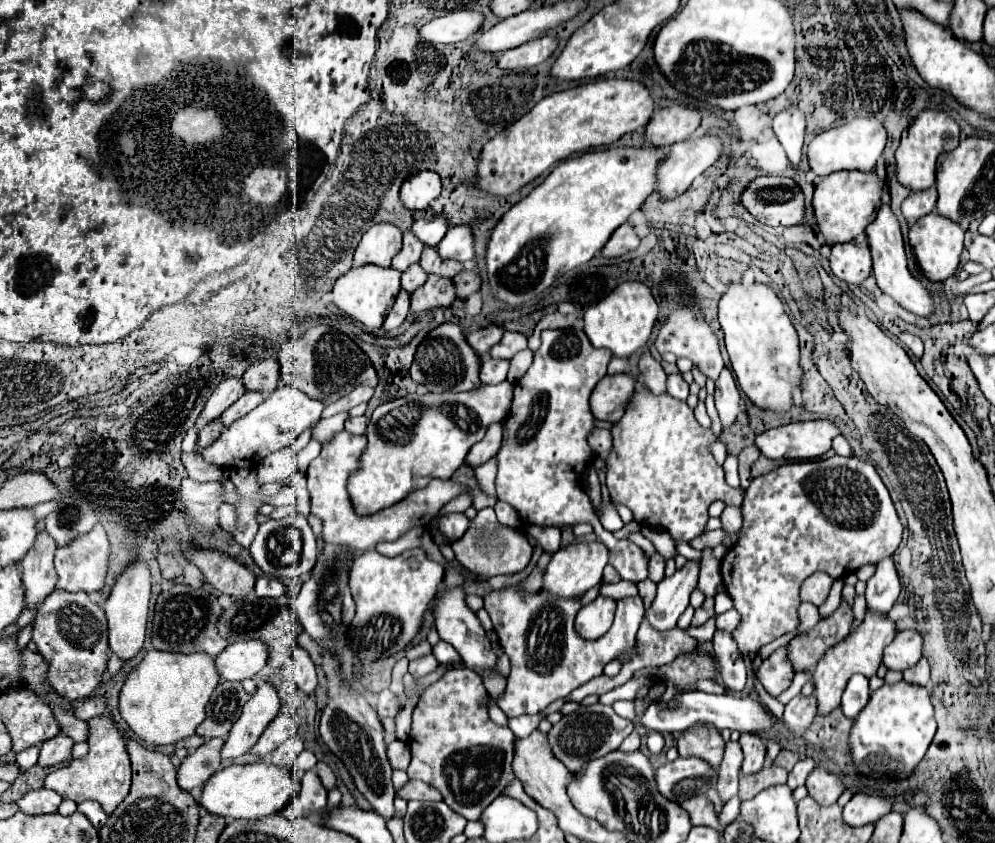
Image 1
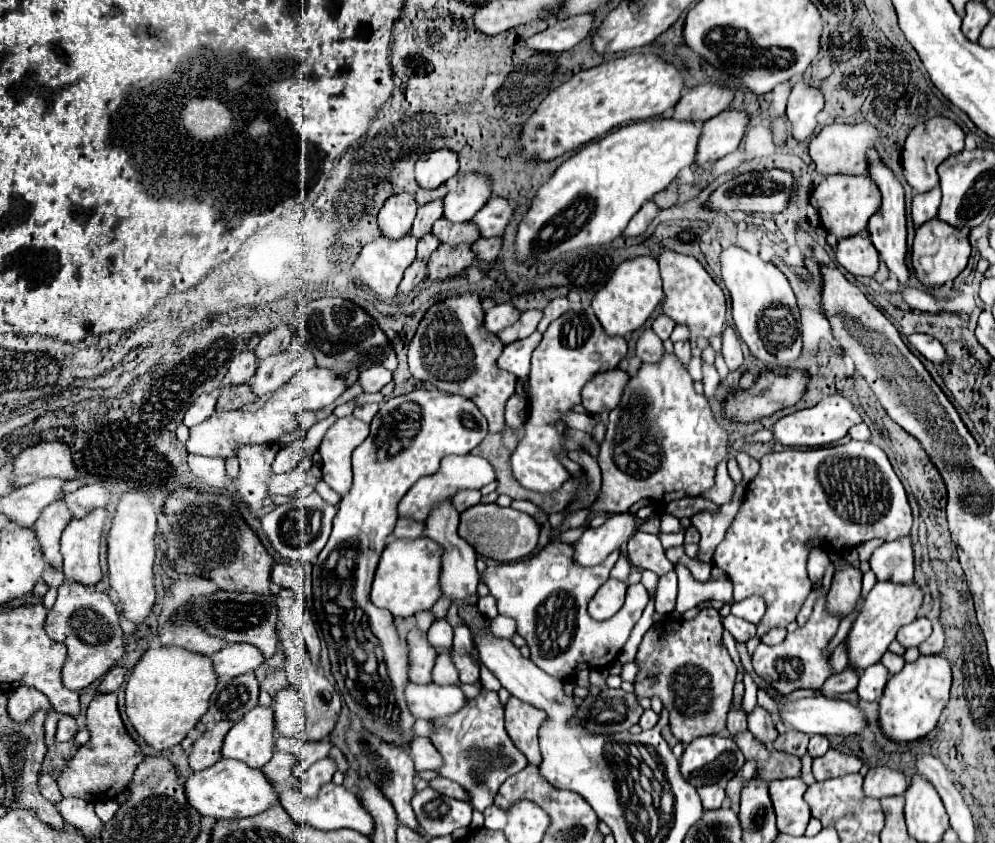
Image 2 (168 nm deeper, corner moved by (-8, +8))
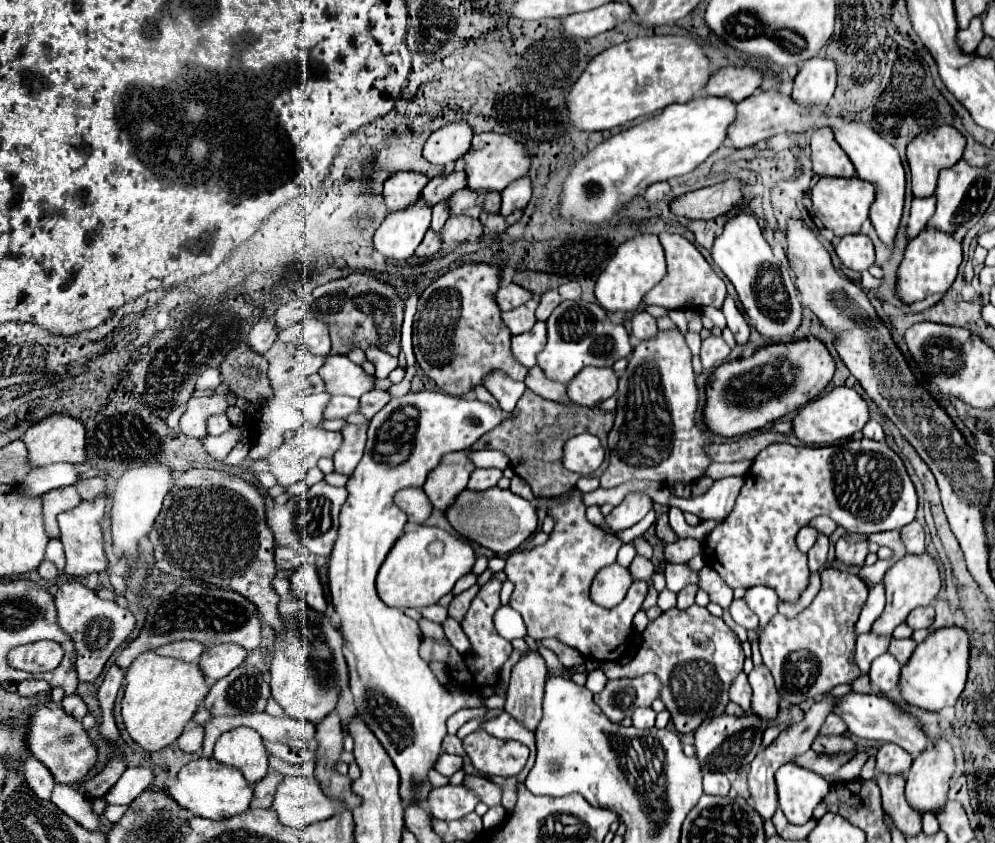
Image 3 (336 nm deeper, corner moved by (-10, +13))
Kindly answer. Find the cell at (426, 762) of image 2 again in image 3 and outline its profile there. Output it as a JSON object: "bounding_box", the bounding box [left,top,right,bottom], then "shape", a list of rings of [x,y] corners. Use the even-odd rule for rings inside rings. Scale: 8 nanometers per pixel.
{"bounding_box":[436,753,464,775],"shape":[[[442,753],[442,757],[438,759],[438,763],[436,763],[436,771],[438,773],[442,773],[442,775],[454,775],[456,771],[460,771],[462,769],[462,763],[464,763],[464,759],[462,757],[458,757],[458,755],[448,755],[448,753]]]}

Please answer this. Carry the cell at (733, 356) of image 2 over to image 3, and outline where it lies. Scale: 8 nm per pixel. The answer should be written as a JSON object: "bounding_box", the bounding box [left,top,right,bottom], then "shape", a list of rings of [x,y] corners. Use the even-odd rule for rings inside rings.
{"bounding_box":[722,295,750,343],"shape":[[[730,295],[726,297],[726,301],[722,305],[722,313],[726,315],[728,327],[732,329],[734,337],[736,337],[736,343],[746,343],[748,335],[750,335],[750,325],[746,321],[746,317],[740,313],[740,309],[736,307],[736,301]]]}

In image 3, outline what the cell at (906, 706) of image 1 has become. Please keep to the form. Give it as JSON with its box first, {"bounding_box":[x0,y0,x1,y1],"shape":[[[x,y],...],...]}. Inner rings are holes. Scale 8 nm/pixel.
{"bounding_box":[900,627,970,711],"shape":[[[942,627],[930,631],[930,635],[916,647],[910,661],[902,667],[900,689],[908,705],[916,705],[928,711],[938,711],[950,707],[958,701],[968,679],[968,659],[970,659],[970,639],[966,629]]]}

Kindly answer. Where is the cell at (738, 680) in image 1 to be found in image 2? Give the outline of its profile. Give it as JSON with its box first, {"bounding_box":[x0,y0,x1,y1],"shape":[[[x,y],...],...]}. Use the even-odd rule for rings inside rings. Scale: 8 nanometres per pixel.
{"bounding_box":[722,614,756,642],"shape":[[[728,614],[722,622],[724,622],[724,628],[734,636],[736,642],[748,642],[756,634],[756,626],[754,624],[746,622],[742,618],[736,618],[732,614]]]}

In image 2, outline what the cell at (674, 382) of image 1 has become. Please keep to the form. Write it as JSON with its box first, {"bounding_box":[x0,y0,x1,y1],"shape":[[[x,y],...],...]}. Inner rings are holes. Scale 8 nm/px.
{"bounding_box":[674,342,692,368],"shape":[[[676,342],[676,344],[674,344],[674,354],[676,354],[678,360],[682,362],[682,366],[688,368],[690,358],[692,358],[692,354],[690,354],[690,342]]]}

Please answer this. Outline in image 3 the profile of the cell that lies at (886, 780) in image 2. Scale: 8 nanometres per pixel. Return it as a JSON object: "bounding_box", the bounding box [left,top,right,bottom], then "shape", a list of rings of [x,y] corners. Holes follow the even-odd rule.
{"bounding_box":[876,743,912,773],"shape":[[[884,743],[876,753],[876,769],[884,773],[904,773],[912,765],[912,755],[900,745]]]}

